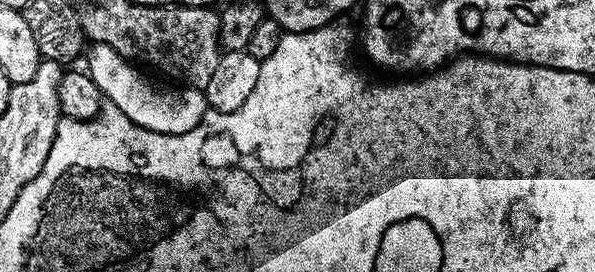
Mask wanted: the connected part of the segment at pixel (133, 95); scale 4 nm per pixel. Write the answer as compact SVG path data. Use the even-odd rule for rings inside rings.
M92 43L86 55L87 59L86 73L94 81L94 85L98 85L101 96L111 106L122 109L122 113L126 113L126 117L130 117L130 121L134 121L134 125L142 129L150 129L154 133L181 135L194 129L206 117L209 105L203 90L183 85L159 87L143 75L145 72L139 66L123 59L105 43Z

